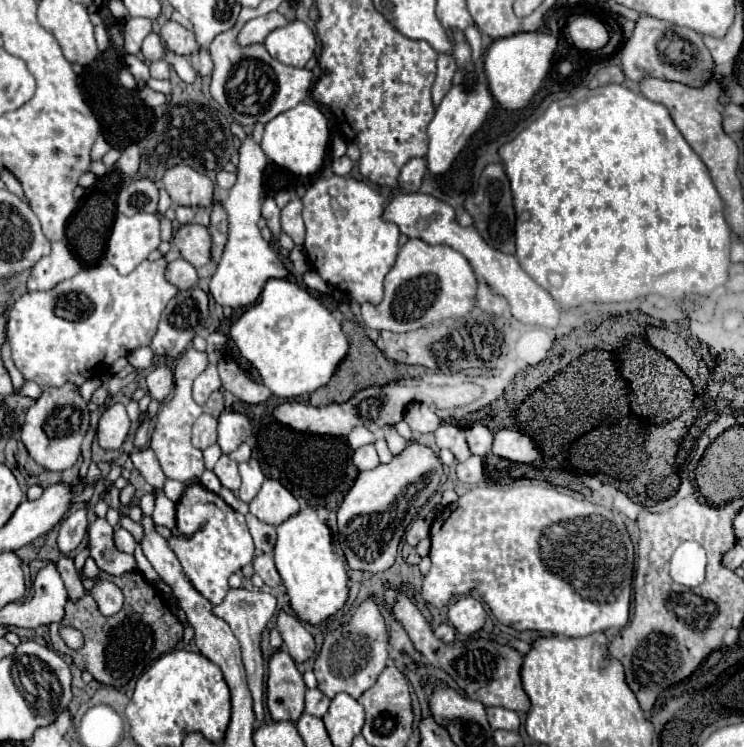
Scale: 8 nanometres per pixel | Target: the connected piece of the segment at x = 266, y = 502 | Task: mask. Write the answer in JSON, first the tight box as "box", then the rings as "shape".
{"box":[250,479,302,527],"shape":[[[266,479],[260,493],[250,503],[250,513],[274,527],[296,515],[300,509],[302,507],[298,499],[286,487],[282,487],[280,481],[274,479]]]}

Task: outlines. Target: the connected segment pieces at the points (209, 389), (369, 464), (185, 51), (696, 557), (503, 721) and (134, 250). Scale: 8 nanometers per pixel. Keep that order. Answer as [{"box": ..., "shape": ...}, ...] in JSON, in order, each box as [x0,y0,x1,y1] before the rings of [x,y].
[{"box":[192,365,222,405],"shape":[[[208,365],[208,367],[196,377],[196,381],[194,381],[194,389],[192,389],[194,401],[196,401],[198,405],[204,405],[204,403],[208,401],[210,393],[214,393],[214,391],[220,389],[220,387],[222,387],[222,383],[220,383],[220,377],[218,377],[216,365]]]},{"box":[352,445,380,471],"shape":[[[364,445],[364,447],[356,449],[354,455],[352,455],[352,461],[354,461],[354,465],[356,465],[360,471],[364,471],[364,469],[374,469],[374,467],[380,463],[380,461],[378,461],[378,455],[376,455],[376,449],[374,449],[372,445]]]},{"box":[160,21,200,55],"shape":[[[166,21],[160,31],[160,37],[162,37],[166,49],[176,55],[194,55],[200,51],[200,45],[198,45],[194,33],[190,33],[176,21]]]},{"box":[670,541,706,587],"shape":[[[694,541],[682,543],[672,555],[670,577],[684,587],[698,587],[706,575],[706,551]]]},{"box":[488,707,520,731],"shape":[[[490,707],[488,709],[488,721],[492,729],[504,729],[504,731],[518,731],[520,719],[516,711],[504,709],[504,707]]]},{"box":[106,213,160,275],"shape":[[[136,213],[132,217],[118,215],[110,241],[106,261],[122,275],[134,271],[160,245],[160,223],[154,213]]]}]

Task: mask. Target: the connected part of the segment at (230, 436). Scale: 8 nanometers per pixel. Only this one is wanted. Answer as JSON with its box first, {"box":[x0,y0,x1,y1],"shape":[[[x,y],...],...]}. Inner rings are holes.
{"box":[218,411,252,453],"shape":[[[222,411],[218,419],[218,445],[224,453],[234,451],[252,435],[250,421],[236,411]]]}

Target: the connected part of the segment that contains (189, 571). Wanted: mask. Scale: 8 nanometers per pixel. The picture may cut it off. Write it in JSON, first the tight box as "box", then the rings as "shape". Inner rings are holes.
{"box":[170,483,254,605],"shape":[[[192,483],[176,503],[176,523],[184,537],[170,537],[170,549],[176,553],[182,571],[194,589],[212,605],[218,605],[230,589],[228,577],[254,559],[254,541],[244,515],[226,505],[216,493],[210,493],[202,489],[202,485]]]}

